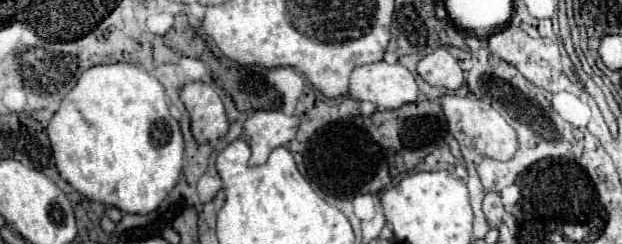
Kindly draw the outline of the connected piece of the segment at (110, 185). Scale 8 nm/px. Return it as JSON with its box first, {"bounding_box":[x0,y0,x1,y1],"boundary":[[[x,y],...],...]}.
{"bounding_box":[46,62,184,214],"boundary":[[[116,62],[88,68],[64,96],[46,130],[60,176],[82,196],[116,206],[122,212],[148,214],[156,210],[182,172],[184,140],[180,142],[180,126],[170,116],[164,86],[136,64]]]}

